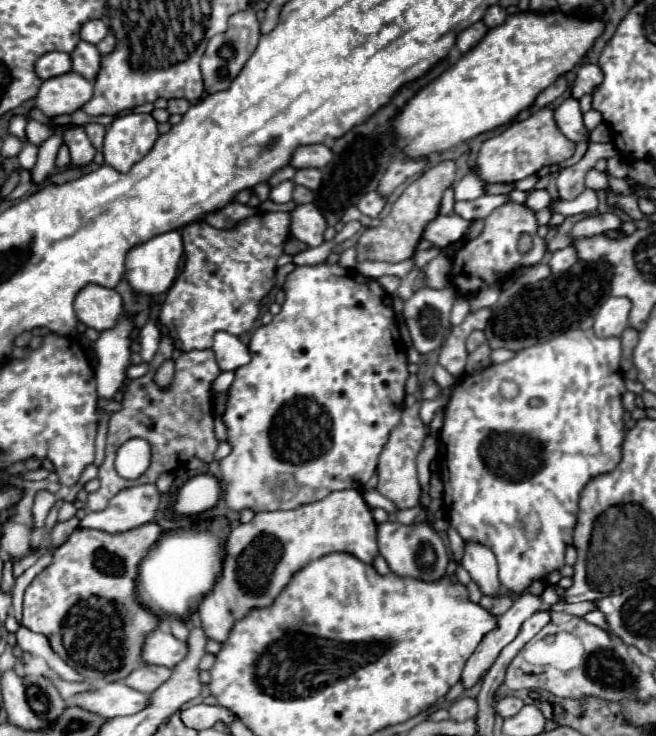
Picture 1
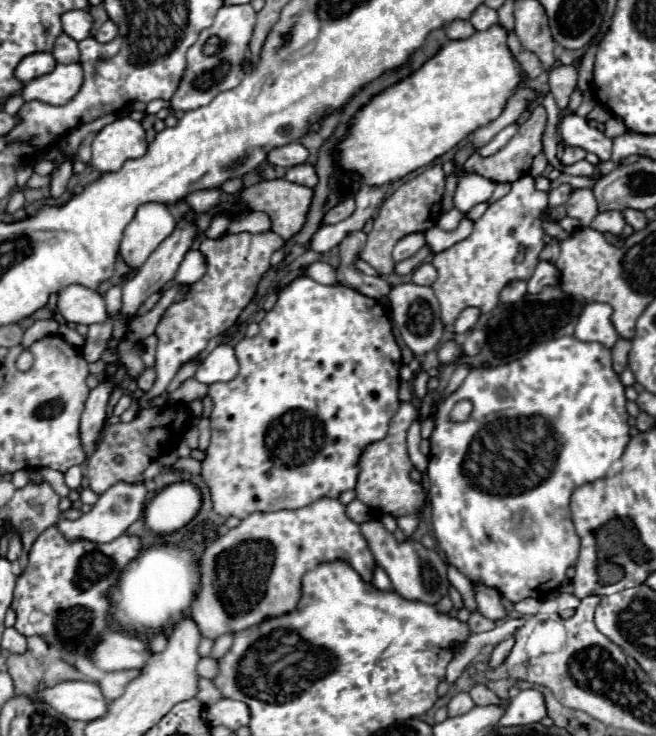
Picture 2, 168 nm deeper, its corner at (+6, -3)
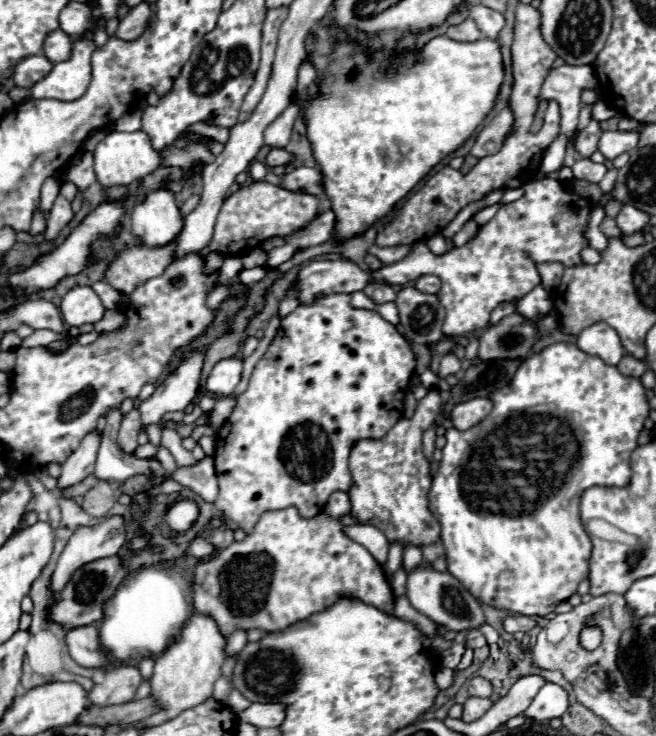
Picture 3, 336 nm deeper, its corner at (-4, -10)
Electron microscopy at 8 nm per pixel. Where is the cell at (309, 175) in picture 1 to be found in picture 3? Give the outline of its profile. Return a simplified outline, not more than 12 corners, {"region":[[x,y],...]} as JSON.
{"region":[[294,168],[280,186],[292,192],[320,196],[324,192],[320,170]]}

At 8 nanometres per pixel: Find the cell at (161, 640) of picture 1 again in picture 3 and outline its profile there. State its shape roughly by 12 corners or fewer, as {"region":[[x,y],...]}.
{"region":[[96,624],[68,628],[66,644],[80,666],[102,668]]}

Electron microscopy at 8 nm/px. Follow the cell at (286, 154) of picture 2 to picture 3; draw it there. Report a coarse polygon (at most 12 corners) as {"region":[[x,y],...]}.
{"region":[[272,148],[268,166],[286,166],[294,156],[284,148]]}

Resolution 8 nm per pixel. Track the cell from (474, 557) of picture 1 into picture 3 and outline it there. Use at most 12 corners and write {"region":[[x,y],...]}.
{"region":[[508,616],[504,630],[530,632],[538,626],[530,616]]}

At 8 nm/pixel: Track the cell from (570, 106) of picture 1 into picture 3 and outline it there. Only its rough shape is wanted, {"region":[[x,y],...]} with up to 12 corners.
{"region":[[636,130],[604,132],[598,150],[614,160],[638,146]]}

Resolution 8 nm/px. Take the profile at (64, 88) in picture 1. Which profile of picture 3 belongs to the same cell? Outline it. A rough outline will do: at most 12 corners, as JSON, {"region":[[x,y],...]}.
{"region":[[90,38],[30,88],[32,98],[76,100],[90,84]]}

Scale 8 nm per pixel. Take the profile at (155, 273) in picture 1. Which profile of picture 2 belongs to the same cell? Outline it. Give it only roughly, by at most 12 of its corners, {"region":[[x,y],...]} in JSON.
{"region":[[146,203],[124,229],[120,255],[140,269],[176,221]]}

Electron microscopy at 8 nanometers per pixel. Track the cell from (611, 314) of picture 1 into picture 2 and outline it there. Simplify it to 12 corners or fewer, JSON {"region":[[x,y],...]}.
{"region":[[588,303],[574,337],[612,347],[612,307]]}

